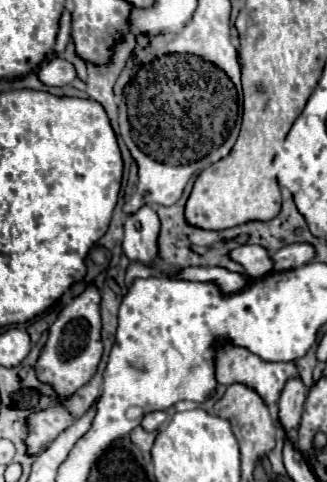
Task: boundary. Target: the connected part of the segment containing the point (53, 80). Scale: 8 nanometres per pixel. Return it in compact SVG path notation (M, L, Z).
M56 57L40 67L38 79L48 87L64 87L76 79L76 69L70 61Z

